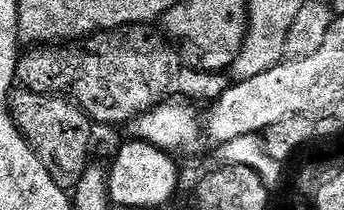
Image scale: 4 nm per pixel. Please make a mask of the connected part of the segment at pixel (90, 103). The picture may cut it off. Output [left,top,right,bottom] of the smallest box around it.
[17,24,232,126]

